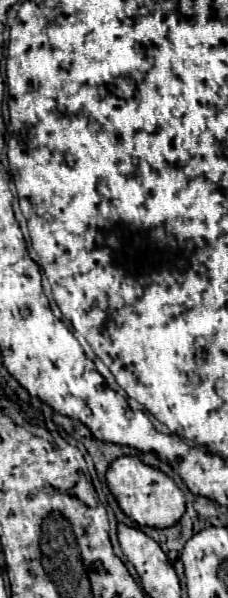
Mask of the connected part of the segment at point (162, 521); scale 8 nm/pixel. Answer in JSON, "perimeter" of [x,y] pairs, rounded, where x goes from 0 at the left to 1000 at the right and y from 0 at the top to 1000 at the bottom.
{"perimeter":[[[544,761],[544,764],[509,768],[474,781],[465,808],[474,808],[474,818],[491,821],[491,828],[509,831],[526,851],[579,871],[596,871],[614,881],[684,881],[684,885],[754,881],[789,871],[789,865],[816,855],[816,848],[807,848],[816,834],[807,834],[807,824],[789,821],[789,814],[737,794],[632,778],[596,764]]]}

